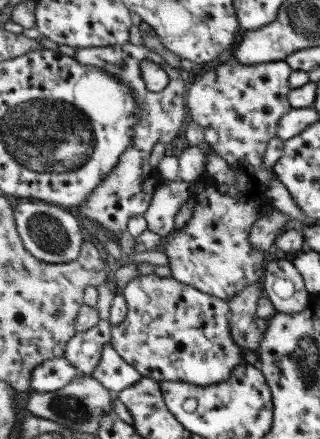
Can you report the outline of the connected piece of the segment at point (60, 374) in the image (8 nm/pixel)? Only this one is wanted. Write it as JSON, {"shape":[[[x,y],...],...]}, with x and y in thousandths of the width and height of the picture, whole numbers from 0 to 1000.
{"shape":[[[203,811],[134,825],[103,845],[103,891],[156,893],[203,882],[250,850]]]}

